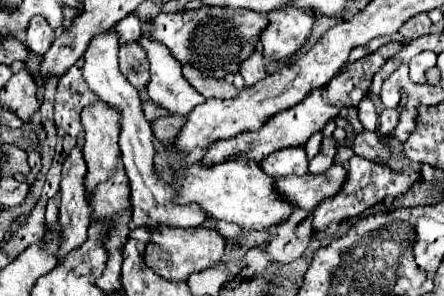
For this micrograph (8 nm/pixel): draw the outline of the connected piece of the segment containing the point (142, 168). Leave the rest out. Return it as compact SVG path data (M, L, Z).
M110 28L102 34L98 34L86 48L84 54L84 80L88 82L90 90L104 100L106 104L114 106L122 112L122 132L120 132L120 150L122 150L122 162L126 166L126 176L130 178L130 202L132 202L132 220L136 226L176 226L176 228L198 228L204 226L206 214L198 204L186 204L180 206L174 202L176 190L172 190L170 184L166 184L154 166L154 144L152 144L152 130L148 120L142 112L142 102L138 96L138 90L122 76L118 70L118 46L120 46L120 34Z

